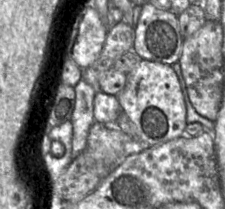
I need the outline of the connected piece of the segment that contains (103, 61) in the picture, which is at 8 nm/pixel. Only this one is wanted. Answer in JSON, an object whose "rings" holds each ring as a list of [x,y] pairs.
{"rings":[[[124,21],[113,24],[109,28],[99,58],[90,67],[83,69],[83,79],[93,86],[96,92],[102,92],[99,82],[103,74],[113,67],[123,53],[133,50],[134,28]]]}

